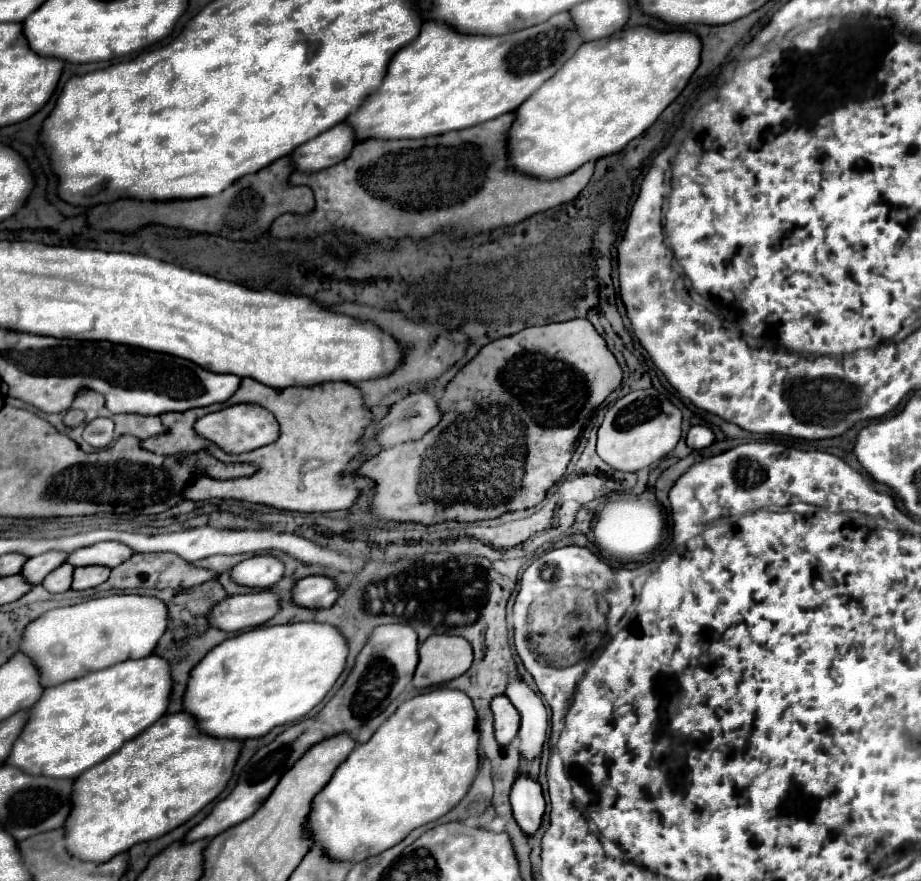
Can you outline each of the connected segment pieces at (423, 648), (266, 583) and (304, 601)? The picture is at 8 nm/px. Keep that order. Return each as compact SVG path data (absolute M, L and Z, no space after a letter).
M433 634L419 646L419 666L415 686L449 682L465 674L473 662L473 648L461 636Z
M253 556L243 560L231 570L231 580L239 586L267 590L275 586L283 576L283 564L273 556Z
M307 576L295 582L291 588L293 604L301 608L329 608L339 598L337 584L325 576Z

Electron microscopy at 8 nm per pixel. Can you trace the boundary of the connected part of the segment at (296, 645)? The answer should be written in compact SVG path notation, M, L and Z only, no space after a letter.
M283 624L283 626L259 626L255 630L227 638L215 646L203 660L191 670L183 710L197 720L199 732L215 738L247 740L261 738L271 728L295 722L309 714L331 690L347 662L347 642L335 628L327 624Z

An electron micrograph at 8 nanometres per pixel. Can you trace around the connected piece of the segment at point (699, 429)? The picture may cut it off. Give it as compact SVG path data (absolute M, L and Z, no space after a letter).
M691 426L687 432L687 446L689 448L707 448L713 444L713 432L707 426Z

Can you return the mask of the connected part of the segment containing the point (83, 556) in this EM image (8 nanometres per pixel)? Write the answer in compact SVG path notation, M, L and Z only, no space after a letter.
M97 542L87 548L77 548L67 556L67 562L75 568L79 566L107 566L115 568L133 556L131 548L121 542Z

